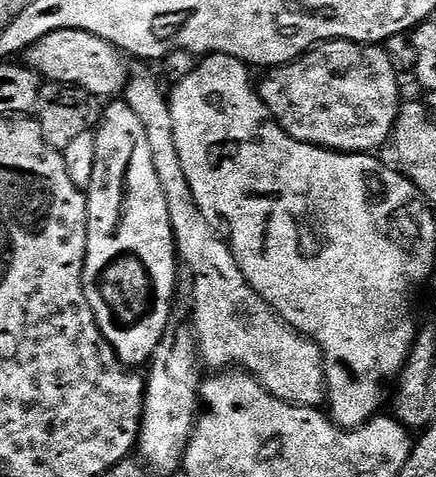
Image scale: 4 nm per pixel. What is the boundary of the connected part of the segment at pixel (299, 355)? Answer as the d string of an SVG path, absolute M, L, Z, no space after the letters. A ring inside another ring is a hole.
M132 69L127 80L125 101L129 108L133 108L137 120L145 124L145 136L149 136L149 149L153 152L153 168L157 168L157 180L161 180L161 192L165 192L165 204L169 204L175 252L178 261L182 265L184 262L191 273L190 325L193 327L195 341L199 343L202 365L212 366L212 371L215 372L226 371L230 366L242 368L282 402L289 402L293 406L322 407L327 397L327 363L323 361L322 346L303 337L267 305L265 299L245 280L226 237L217 233L209 220L201 216L201 208L197 208L197 200L193 200L193 188L189 188L189 180L185 177L181 155L177 153L177 140L173 140L171 103L165 90L163 94L159 87L160 79L156 78L147 70Z

